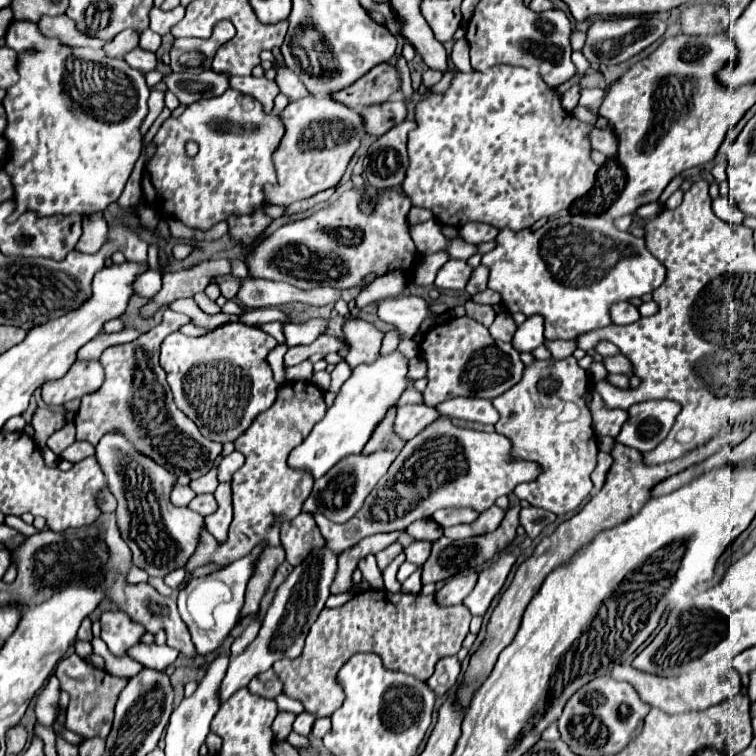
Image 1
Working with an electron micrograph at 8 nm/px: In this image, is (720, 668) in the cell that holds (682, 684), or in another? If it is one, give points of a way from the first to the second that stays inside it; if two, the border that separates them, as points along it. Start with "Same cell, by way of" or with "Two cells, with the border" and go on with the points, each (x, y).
Same cell, by way of (702, 677)

